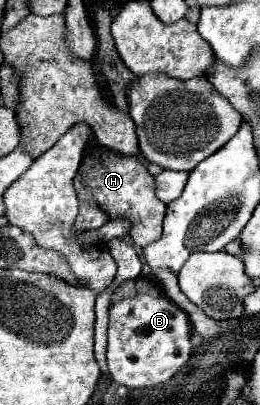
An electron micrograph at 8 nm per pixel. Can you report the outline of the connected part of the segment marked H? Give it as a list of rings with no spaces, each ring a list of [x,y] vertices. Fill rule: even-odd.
[[[92,149],[92,151],[88,151],[84,155],[74,185],[76,185],[76,193],[78,193],[80,201],[84,201],[84,199],[96,201],[104,211],[110,213],[112,219],[114,217],[126,217],[126,219],[130,219],[132,221],[130,237],[134,239],[136,245],[144,247],[144,245],[150,245],[152,241],[160,239],[162,219],[166,215],[166,205],[154,195],[154,177],[146,171],[146,167],[142,163],[138,163],[136,157],[122,157],[122,155],[116,155],[110,149]]]

